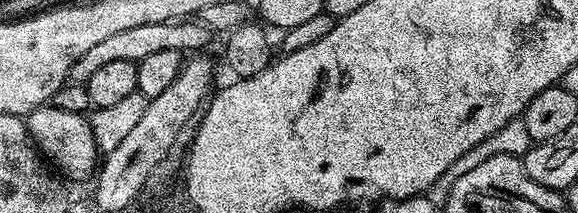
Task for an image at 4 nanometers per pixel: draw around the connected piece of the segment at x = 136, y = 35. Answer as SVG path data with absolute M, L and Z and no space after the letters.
M200 21L133 25L130 29L122 29L118 33L113 33L111 37L104 38L100 44L93 45L87 53L82 53L82 57L78 57L78 61L74 61L74 65L70 65L68 77L71 82L87 84L92 74L110 61L130 61L138 64L142 61L142 57L150 57L153 53L159 53L166 49L174 49L181 53L196 53L207 45L208 36L210 36L208 27Z

